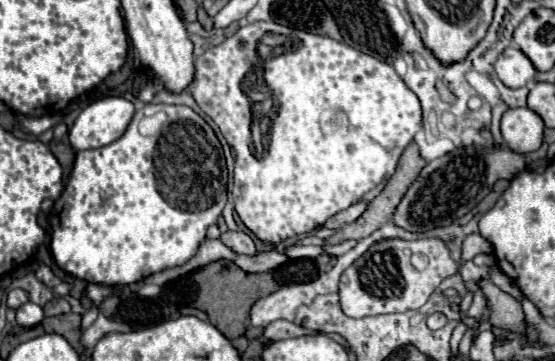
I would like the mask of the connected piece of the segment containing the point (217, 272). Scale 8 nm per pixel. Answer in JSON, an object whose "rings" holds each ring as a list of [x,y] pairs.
{"rings":[[[218,260],[218,262],[212,262],[212,264],[204,266],[204,268],[200,268],[198,272],[194,272],[194,280],[198,284],[198,298],[196,298],[194,306],[198,310],[206,312],[210,322],[220,332],[224,332],[224,336],[228,336],[230,340],[234,340],[234,338],[238,338],[238,336],[242,336],[246,332],[252,304],[260,296],[268,296],[278,288],[272,272],[246,274],[230,260]]]}

